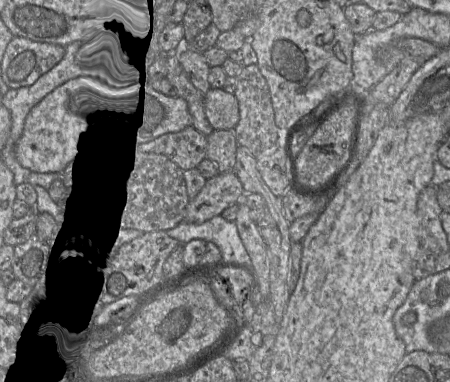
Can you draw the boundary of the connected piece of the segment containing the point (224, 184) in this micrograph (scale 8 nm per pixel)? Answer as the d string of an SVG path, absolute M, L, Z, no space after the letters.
M234 171L218 173L206 181L198 195L189 200L184 221L201 224L221 215L229 206L240 201L245 194Z

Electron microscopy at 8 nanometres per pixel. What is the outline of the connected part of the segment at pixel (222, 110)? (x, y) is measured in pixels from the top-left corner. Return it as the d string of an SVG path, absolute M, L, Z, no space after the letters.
M210 88L203 96L205 116L213 130L233 130L239 122L239 105L234 94Z

